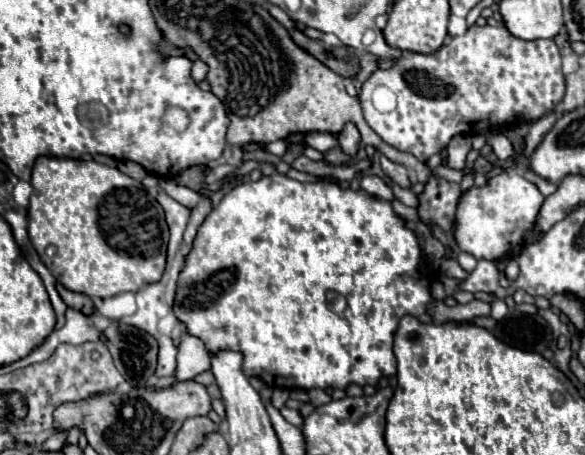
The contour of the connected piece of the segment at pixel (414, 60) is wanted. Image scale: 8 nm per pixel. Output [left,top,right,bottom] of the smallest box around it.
[359,24,565,162]

